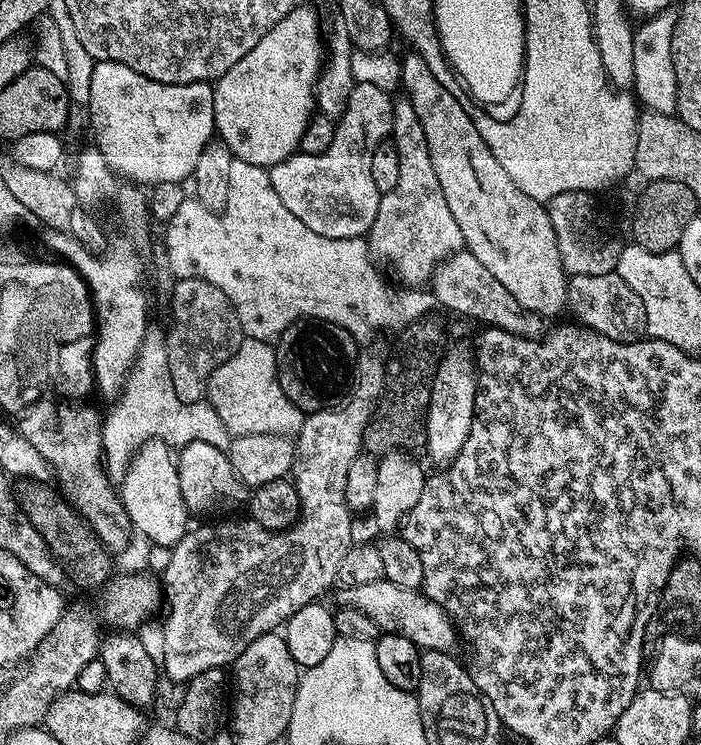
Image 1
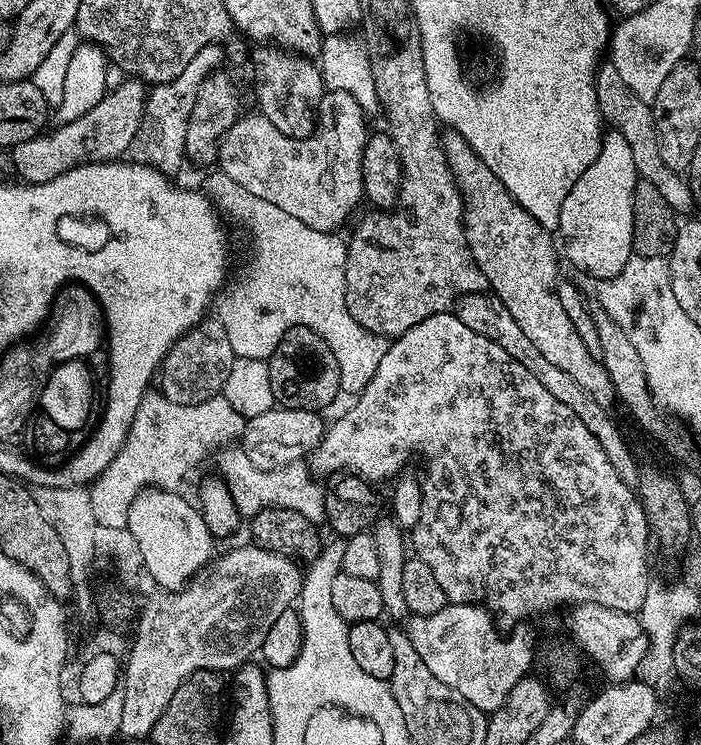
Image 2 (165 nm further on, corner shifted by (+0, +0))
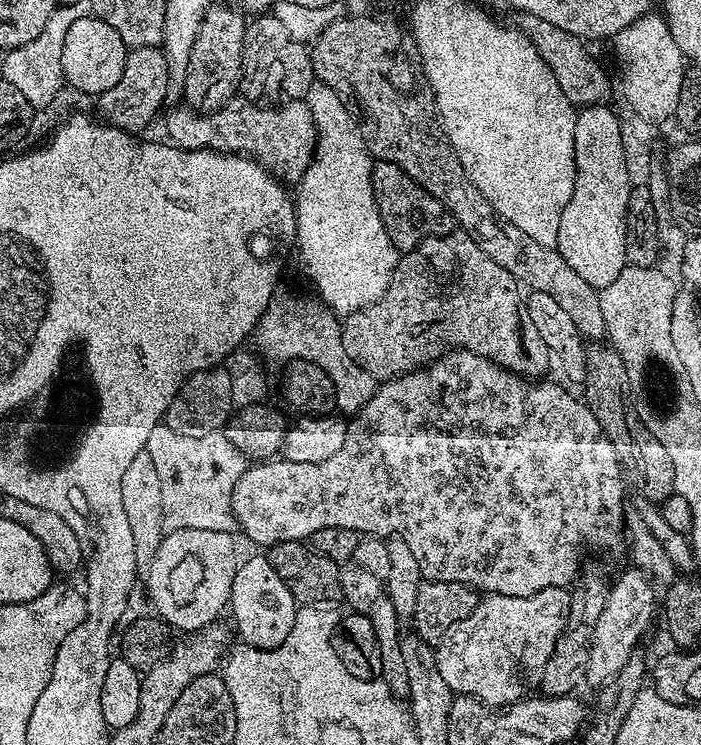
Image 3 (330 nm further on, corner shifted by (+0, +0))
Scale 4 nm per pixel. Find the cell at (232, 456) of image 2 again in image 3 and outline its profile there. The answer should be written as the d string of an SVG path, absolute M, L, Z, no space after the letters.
M163 422L150 430L145 451L149 454L158 473L161 487L161 516L165 533L177 532L180 529L214 530L215 532L233 533L237 529L231 501L234 486L248 467L247 458L228 440L223 431L211 432L205 437L193 438L178 434Z

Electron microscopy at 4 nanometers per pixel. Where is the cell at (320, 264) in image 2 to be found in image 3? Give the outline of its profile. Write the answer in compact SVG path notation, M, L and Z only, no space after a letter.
M277 294L273 296L268 309L262 314L262 318L256 324L254 333L255 351L265 365L287 365L294 360L309 360L322 370L334 382L334 394L336 395L336 408L341 413L354 414L370 402L370 398L376 393L378 381L365 368L360 368L346 354L342 346L340 330L341 321L327 307L311 308L308 304L299 304L288 296Z

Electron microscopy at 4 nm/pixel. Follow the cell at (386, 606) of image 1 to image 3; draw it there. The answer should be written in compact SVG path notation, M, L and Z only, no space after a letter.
M547 588L529 596L488 594L462 622L454 622L434 646L438 674L454 694L473 696L495 709L516 704L539 685L554 642L566 626L568 588Z

